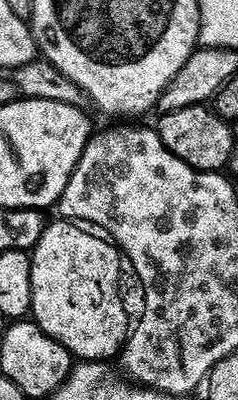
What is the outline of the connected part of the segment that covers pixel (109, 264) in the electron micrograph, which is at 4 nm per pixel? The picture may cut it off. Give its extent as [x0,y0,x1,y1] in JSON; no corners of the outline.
[31,220,129,364]

